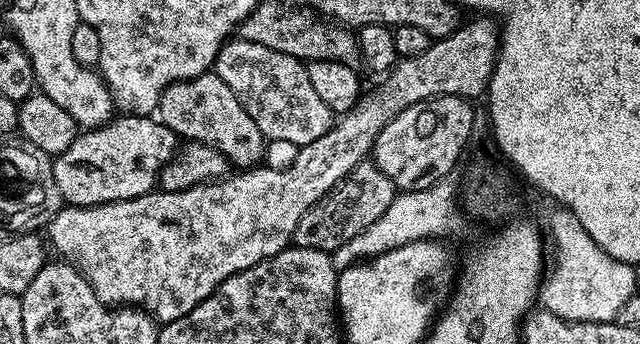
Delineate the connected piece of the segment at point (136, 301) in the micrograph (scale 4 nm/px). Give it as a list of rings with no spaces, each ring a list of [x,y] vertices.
[[[473,18],[473,21],[462,23],[454,32],[447,38],[442,40],[433,40],[427,50],[423,50],[423,54],[415,56],[406,56],[398,59],[397,65],[391,69],[384,77],[385,80],[373,93],[362,95],[358,100],[357,105],[350,112],[344,113],[335,123],[327,130],[327,134],[323,134],[323,138],[315,138],[315,142],[310,144],[300,145],[297,149],[297,157],[295,162],[291,162],[291,166],[287,166],[283,170],[275,170],[274,168],[266,168],[264,166],[254,166],[248,170],[238,171],[236,174],[230,174],[219,180],[212,180],[210,184],[196,184],[182,192],[163,192],[154,190],[143,194],[139,198],[131,198],[130,200],[116,200],[110,204],[96,204],[90,208],[78,208],[76,206],[63,206],[55,213],[52,220],[47,225],[47,244],[50,249],[53,248],[58,252],[60,259],[67,264],[73,264],[80,272],[85,275],[87,282],[95,290],[95,294],[102,300],[104,304],[110,306],[136,306],[149,313],[154,320],[162,325],[171,323],[175,318],[183,318],[183,314],[187,314],[191,310],[195,310],[195,306],[199,306],[199,302],[203,302],[213,293],[220,284],[227,278],[231,278],[235,274],[239,274],[243,270],[247,270],[251,266],[255,266],[264,260],[270,260],[272,256],[290,247],[293,235],[295,234],[295,226],[299,226],[299,218],[303,218],[303,214],[307,214],[307,210],[311,210],[311,206],[315,206],[328,192],[346,180],[351,174],[351,170],[355,170],[355,166],[359,166],[372,153],[375,142],[379,138],[379,134],[383,130],[383,126],[387,126],[387,122],[391,122],[391,118],[395,118],[403,110],[407,110],[407,106],[418,104],[424,100],[428,100],[430,96],[459,96],[462,98],[474,98],[486,91],[489,86],[489,79],[493,76],[493,65],[497,62],[497,49],[499,47],[499,24],[493,18]]]

